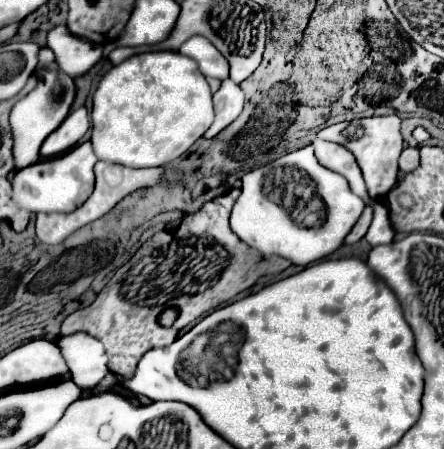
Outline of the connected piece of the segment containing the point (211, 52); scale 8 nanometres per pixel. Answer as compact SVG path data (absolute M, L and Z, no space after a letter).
M194 35L184 41L178 51L186 57L192 57L206 77L216 77L222 81L230 75L230 65L224 55L202 35Z

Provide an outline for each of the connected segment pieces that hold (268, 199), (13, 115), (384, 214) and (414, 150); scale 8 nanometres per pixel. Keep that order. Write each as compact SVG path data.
M308 145L242 177L242 193L232 209L230 227L262 255L278 255L292 265L310 265L342 245L364 207L366 203L350 191L346 179L322 167Z
M56 63L50 65L38 64L35 70L40 83L36 89L18 101L12 108L9 115L9 123L13 134L13 157L16 167L28 167L32 163L37 163L40 158L40 147L46 137L60 126L68 115L68 109L72 105L72 91L74 91L74 81L63 71L56 67Z
M378 203L374 205L374 219L372 219L372 225L368 229L368 233L364 235L364 239L370 243L370 245L382 245L382 243L390 243L394 239L394 229L390 225L390 219L388 219L388 207Z
M406 147L400 155L400 169L404 173L410 173L414 169L420 167L420 153L418 153L418 147Z

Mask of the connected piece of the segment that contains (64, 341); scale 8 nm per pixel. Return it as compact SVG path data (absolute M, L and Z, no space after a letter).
M76 333L60 337L58 347L78 387L94 389L110 373L106 367L104 347L98 339L86 333Z

